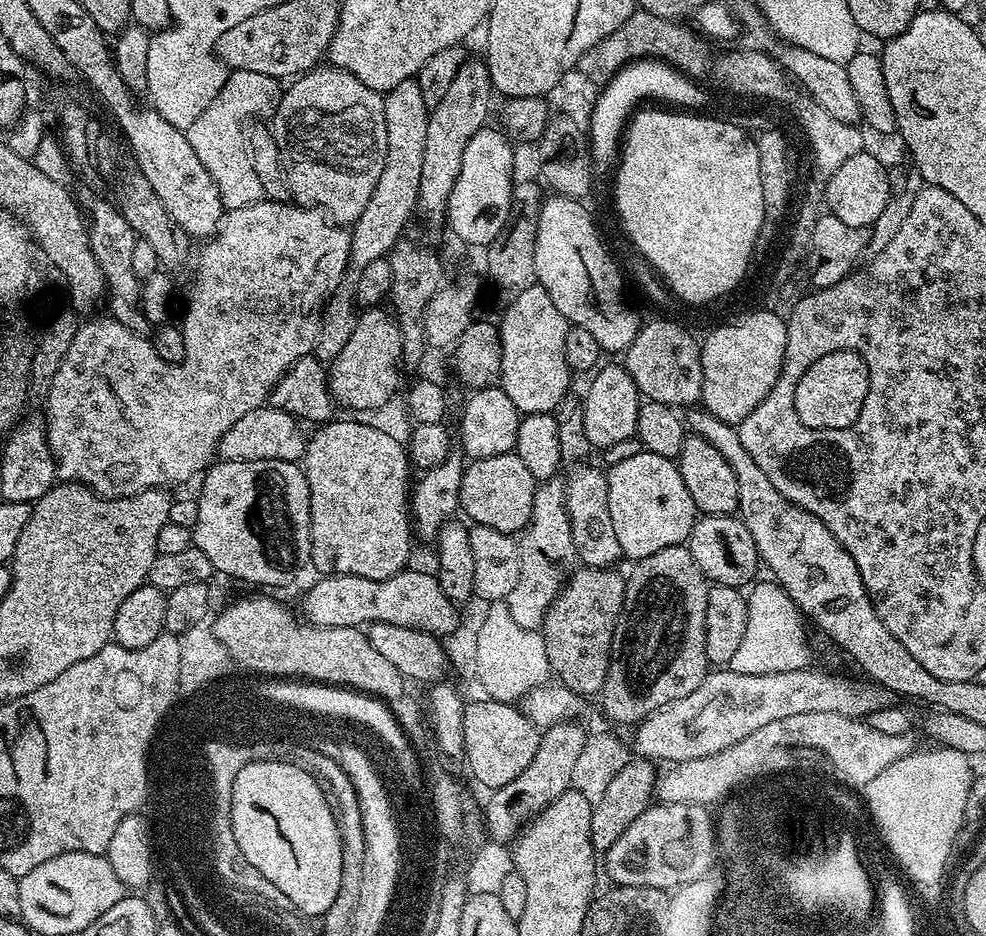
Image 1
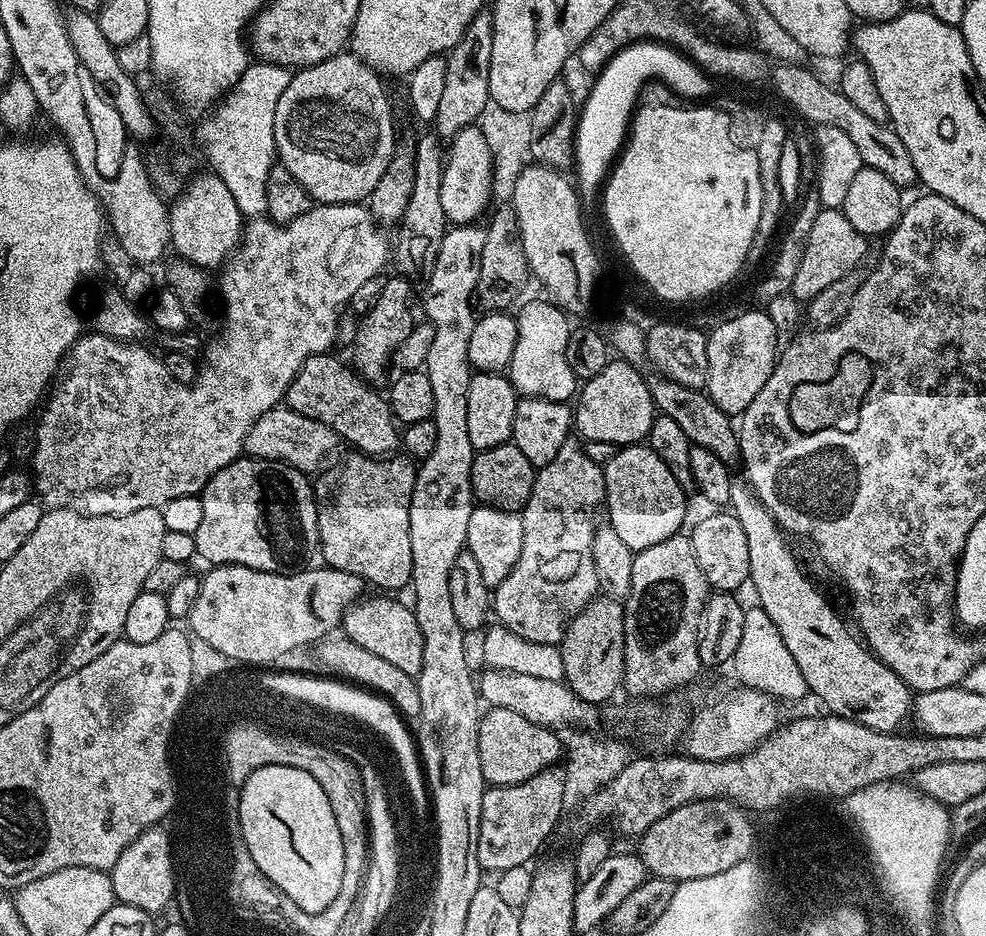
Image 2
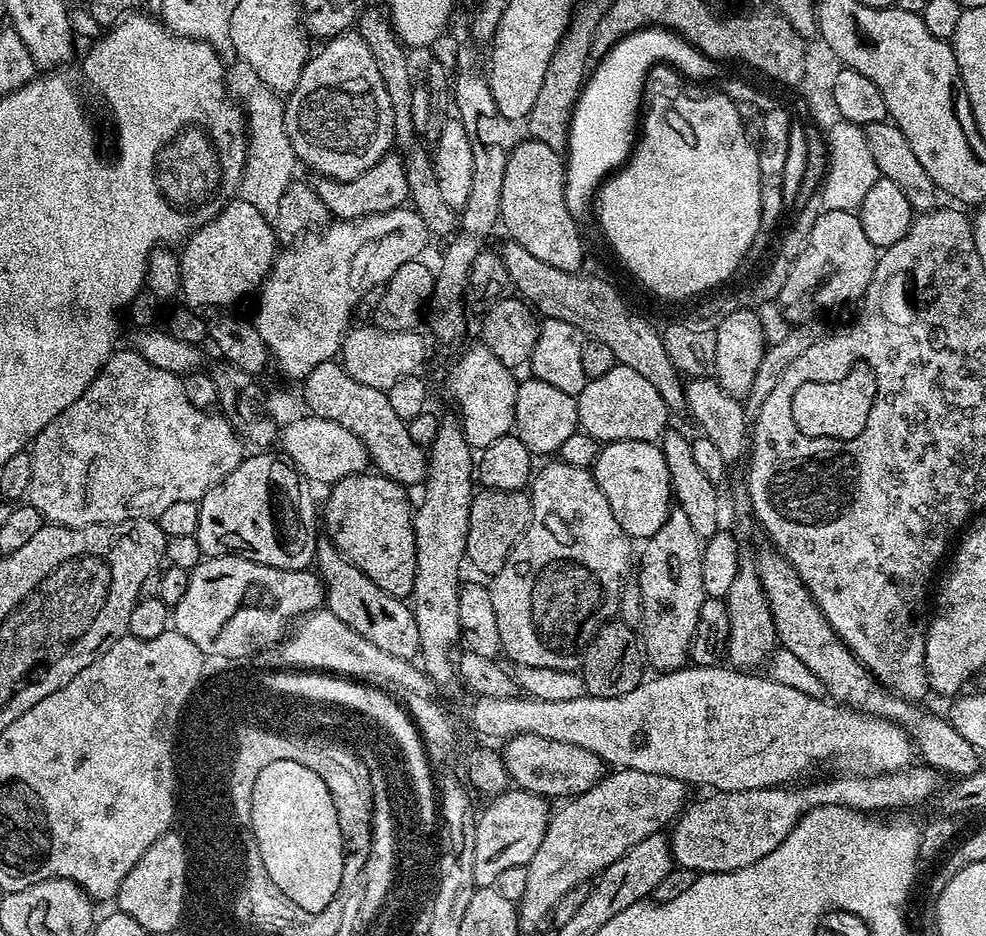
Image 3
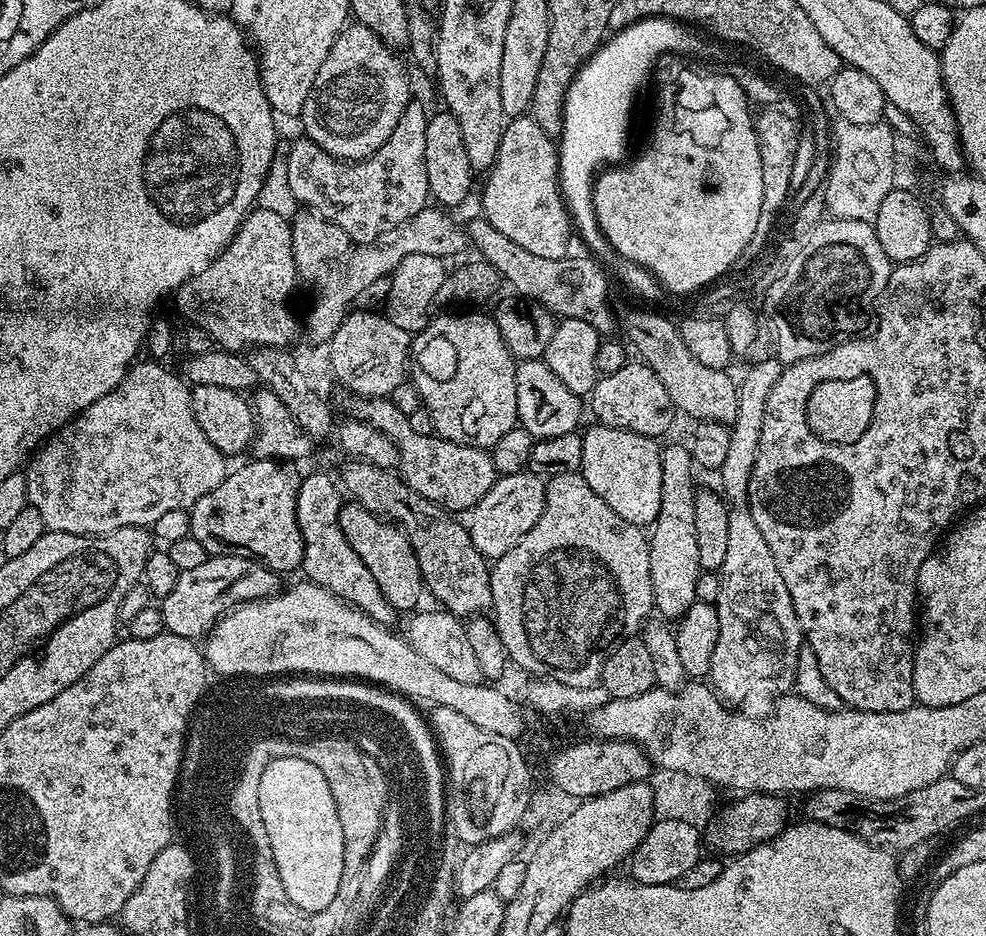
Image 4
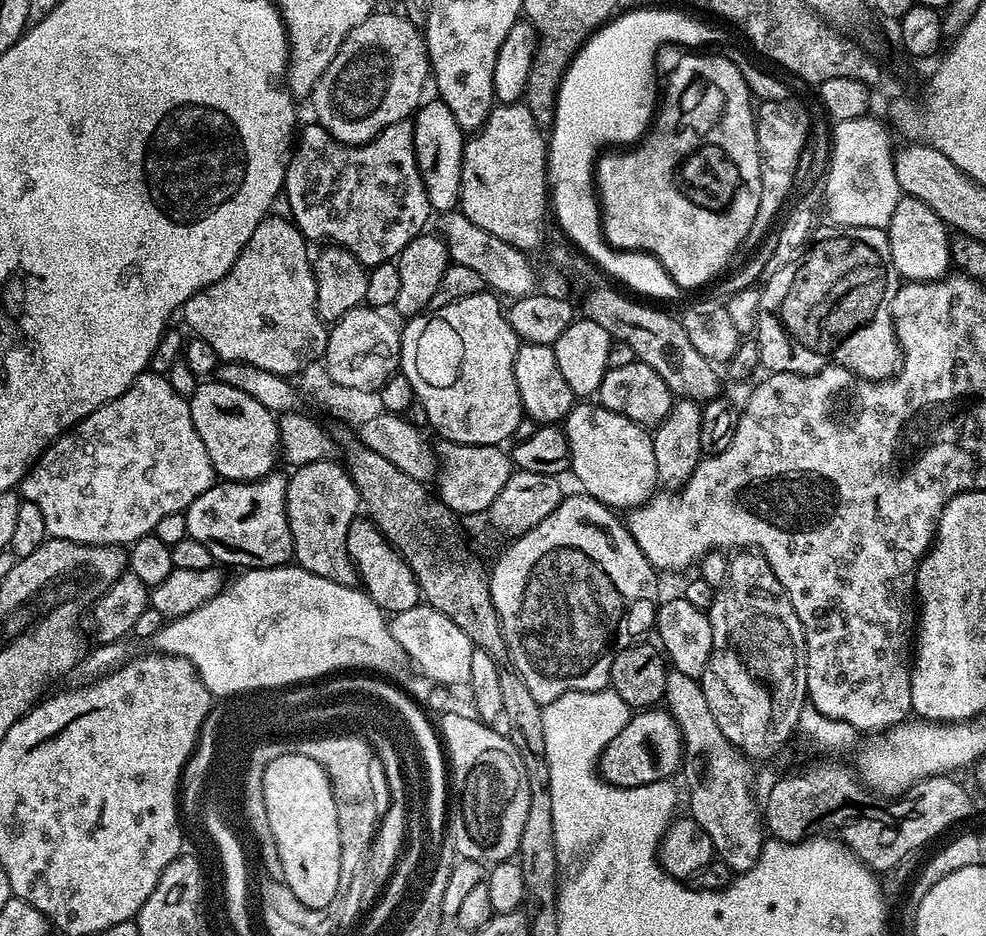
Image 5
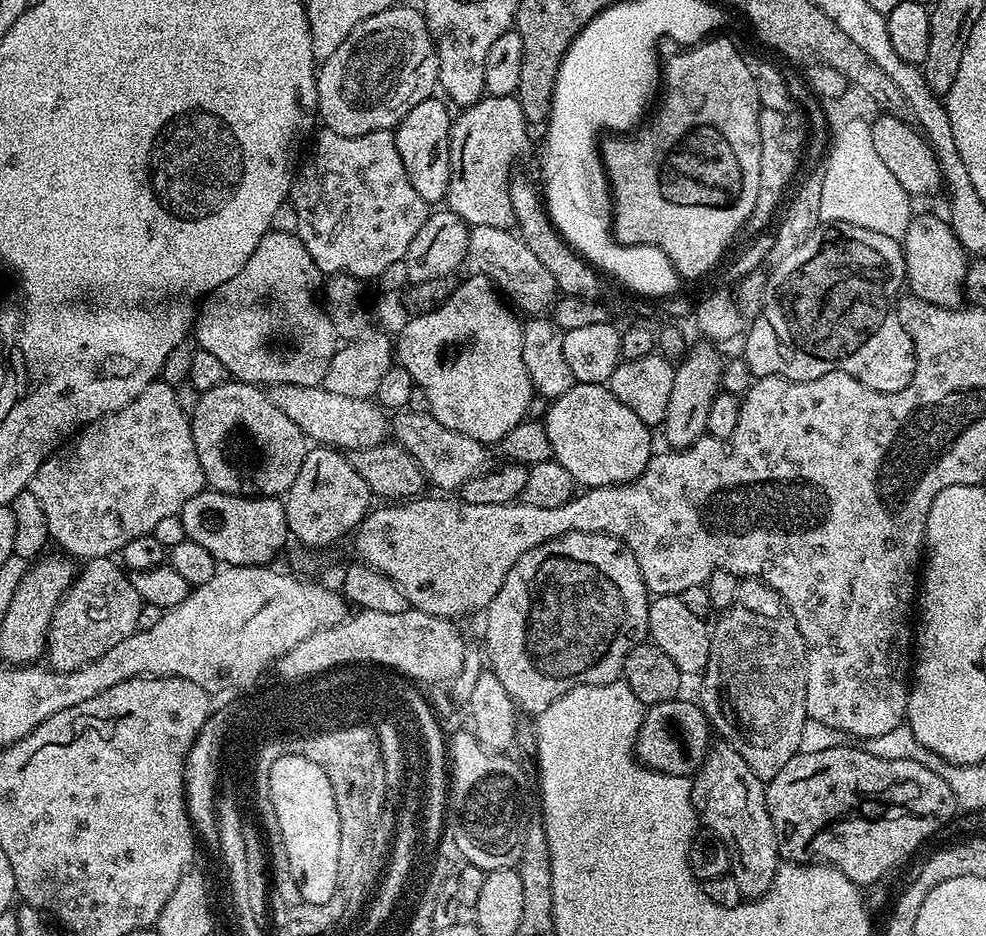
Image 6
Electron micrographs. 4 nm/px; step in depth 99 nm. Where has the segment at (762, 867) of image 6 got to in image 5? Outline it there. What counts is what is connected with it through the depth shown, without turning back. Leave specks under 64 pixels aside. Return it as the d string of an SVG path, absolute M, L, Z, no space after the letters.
M675 670L669 671L666 678L666 690L664 691L663 703L666 705L667 711L671 712L672 717L678 722L680 732L684 735L684 751L686 753L686 772L688 768L688 808L691 819L698 822L698 826L702 826L702 830L706 830L706 834L710 834L710 842L714 849L715 855L718 857L719 863L725 864L727 868L732 869L733 873L749 872L755 864L761 863L762 856L760 851L764 848L764 836L766 840L766 825L762 819L762 808L756 804L756 796L752 793L752 768L750 760L738 748L728 741L722 734L722 730L714 720L714 715L711 714L710 708L707 706L706 695L703 693L701 681L695 676L687 676Z

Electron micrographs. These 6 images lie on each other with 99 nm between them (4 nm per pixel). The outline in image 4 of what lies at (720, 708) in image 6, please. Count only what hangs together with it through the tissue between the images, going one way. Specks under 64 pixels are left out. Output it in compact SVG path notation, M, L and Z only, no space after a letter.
M773 358L752 364L749 369L749 372L744 377L739 377L738 380L736 390L738 414L730 425L732 430L730 451L718 470L718 476L720 476L718 488L725 504L728 505L730 527L726 562L722 562L718 573L720 589L718 602L715 604L718 610L718 641L714 646L708 678L713 691L725 703L732 706L744 706L740 704L750 700L764 700L770 696L778 698L787 695L795 685L797 654L804 646L800 619L796 616L790 590L786 590L786 582L782 582L782 574L778 574L778 562L774 562L774 554L770 554L770 546L766 546L766 538L762 538L762 530L758 530L758 522L754 522L754 514L748 505L748 487L762 442L762 422L766 418L766 402L770 398L770 390L774 390L778 378L783 374L785 365Z

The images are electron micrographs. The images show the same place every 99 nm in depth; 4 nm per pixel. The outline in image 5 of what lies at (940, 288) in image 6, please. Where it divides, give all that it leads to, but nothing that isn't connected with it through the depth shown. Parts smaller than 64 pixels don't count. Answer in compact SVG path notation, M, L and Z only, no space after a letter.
M901 195L898 206L894 208L894 218L890 218L886 229L892 255L892 268L908 282L940 280L949 275L953 267L951 258L950 229L926 202L913 196Z

